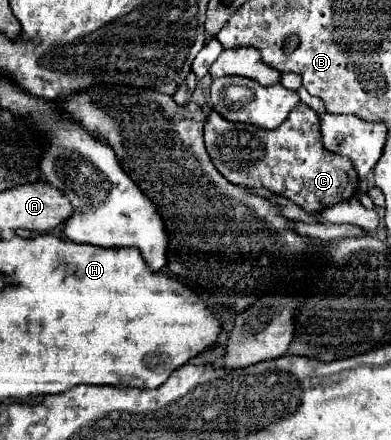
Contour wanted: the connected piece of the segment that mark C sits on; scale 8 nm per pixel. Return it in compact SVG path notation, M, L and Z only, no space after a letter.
M298 104L274 130L234 124L212 110L204 126L204 142L216 170L228 182L272 190L308 212L322 212L340 200L352 198L360 182L348 158L336 156L322 146L320 118L306 104Z

